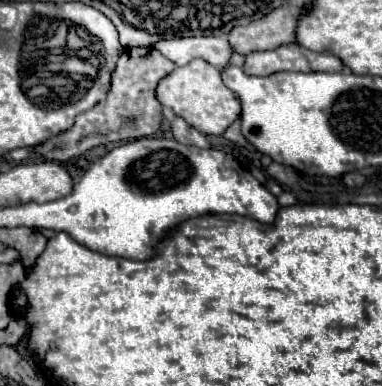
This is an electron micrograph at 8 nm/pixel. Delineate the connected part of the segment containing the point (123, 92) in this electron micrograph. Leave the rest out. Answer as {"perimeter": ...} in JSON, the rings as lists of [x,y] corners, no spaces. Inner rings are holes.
{"perimeter":[[[137,46],[137,48],[125,50],[111,78],[111,90],[107,98],[97,102],[85,114],[79,114],[75,124],[69,130],[33,146],[31,158],[61,164],[61,162],[69,162],[75,156],[81,156],[89,148],[103,144],[103,142],[125,142],[125,140],[135,140],[143,136],[153,136],[155,132],[159,132],[161,118],[163,118],[161,104],[155,96],[155,88],[159,80],[171,74],[173,70],[175,70],[175,64],[163,58],[155,48]],[[119,132],[125,132],[125,134],[119,134]]]}

